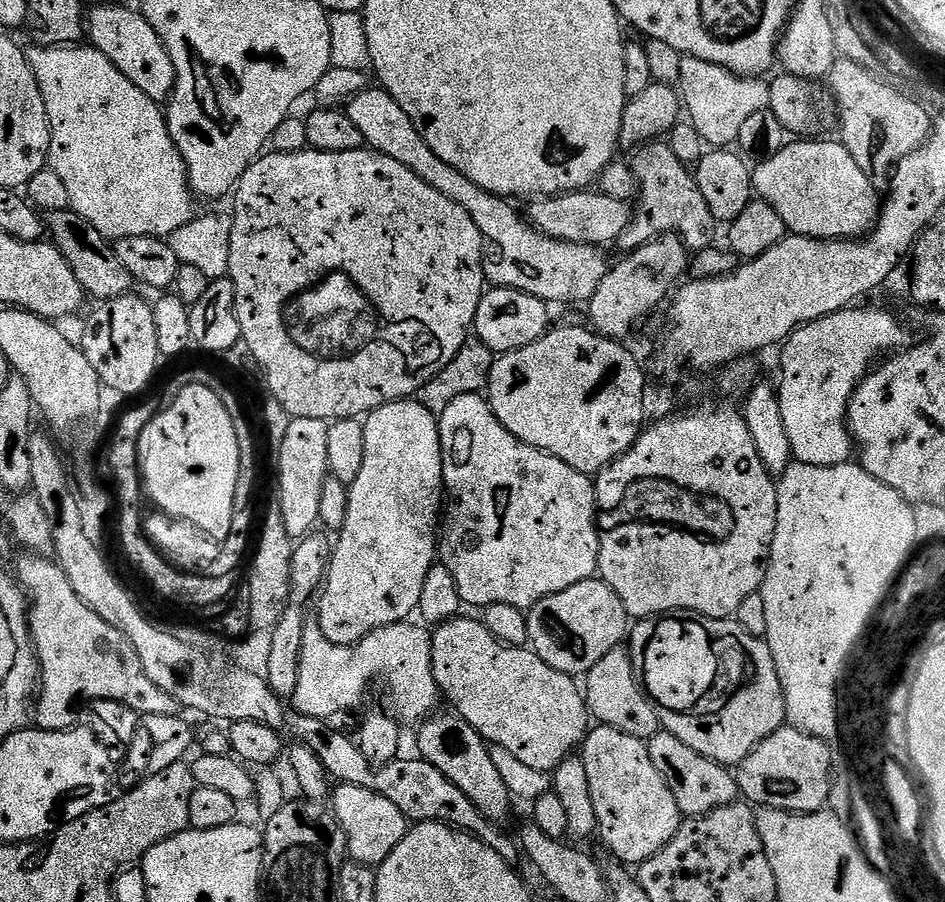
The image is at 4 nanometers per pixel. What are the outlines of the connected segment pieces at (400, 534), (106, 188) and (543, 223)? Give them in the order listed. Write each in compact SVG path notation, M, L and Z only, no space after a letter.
M409 398L407 400L395 400L392 404L376 408L368 413L364 420L364 433L366 434L366 458L362 458L362 470L358 473L358 478L354 478L354 482L348 485L346 522L335 537L334 547L331 549L331 559L328 561L326 575L322 583L322 591L318 596L320 609L316 612L317 618L320 619L318 627L326 639L335 644L353 646L362 638L369 636L375 628L385 628L391 624L407 621L411 617L408 615L413 615L417 611L426 576L438 560L438 529L442 524L442 505L446 500L444 475L442 474L440 426L437 417L426 406L420 405L415 398Z
M83 46L51 47L32 49L29 47L26 55L30 62L30 70L34 70L34 78L42 90L42 98L46 102L46 114L50 118L50 126L52 127L48 164L54 170L54 174L58 174L58 178L62 178L66 190L70 190L72 211L77 212L82 218L86 218L86 222L90 222L90 226L94 226L94 230L98 230L98 234L102 234L104 239L109 242L134 238L135 236L167 238L174 234L179 227L190 223L194 217L194 211L192 211L194 193L188 186L188 171L184 165L184 160L180 157L180 151L176 149L170 138L165 109L159 104L155 104L150 98L146 98L146 94L142 94L142 90L138 90L138 86L134 86L134 82L130 82L130 78L126 78L126 74L122 74L122 70L118 70L118 66L114 66L114 62L110 62L110 58L106 58L106 54L102 54L96 48L91 46L85 46L85 48L82 48Z
M598 190L563 192L560 196L533 199L529 204L532 205L526 211L526 216L532 227L544 236L562 242L615 245L632 222L633 209L629 201L603 196Z

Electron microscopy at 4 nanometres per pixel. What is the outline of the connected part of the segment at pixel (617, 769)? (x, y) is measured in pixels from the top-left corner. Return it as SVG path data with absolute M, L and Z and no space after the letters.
M596 726L584 738L582 759L590 781L590 798L594 798L596 832L601 842L616 855L613 857L619 863L625 866L645 864L674 838L674 834L678 834L682 823L682 813L678 810L678 802L674 802L674 794L670 794L670 786L666 786L654 762L650 762L647 743L630 734L622 734L622 730Z

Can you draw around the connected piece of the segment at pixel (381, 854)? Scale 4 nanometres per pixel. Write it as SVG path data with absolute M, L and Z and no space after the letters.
M340 784L337 789L330 796L330 811L344 832L348 843L347 855L358 864L384 864L394 846L398 846L398 842L402 842L407 834L410 821L402 814L402 810L398 810L398 806L394 806L394 802L382 798L382 794L374 790L353 784Z

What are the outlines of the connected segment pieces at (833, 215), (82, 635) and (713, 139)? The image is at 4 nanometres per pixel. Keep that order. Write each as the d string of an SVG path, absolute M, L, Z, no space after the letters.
M796 138L793 142L785 143L782 150L778 150L778 154L774 154L770 158L759 161L752 168L752 190L759 199L765 200L770 206L774 206L774 210L778 213L778 218L782 218L785 229L794 236L809 236L815 240L851 240L853 238L863 237L872 231L876 226L876 220L880 216L882 207L881 197L876 197L877 185L870 178L866 178L866 174L862 174L862 170L858 167L858 162L854 162L850 150L846 150L846 146L839 139L833 140L808 140L812 138Z
M28 550L16 552L17 556L10 563L10 572L27 597L30 607L27 609L28 632L31 636L32 647L35 648L38 665L38 708L40 704L39 727L45 732L66 732L73 727L76 716L76 704L83 700L93 702L96 700L113 700L124 703L141 715L168 715L177 716L181 706L170 694L154 685L146 677L146 670L142 670L142 662L135 653L134 646L130 644L123 634L104 622L74 592L70 586L70 579L55 559L47 558L44 554L33 554Z
M680 56L680 84L678 91L682 101L683 111L687 119L698 130L698 134L704 140L705 145L716 150L724 150L736 144L738 134L742 134L742 126L758 110L766 110L770 107L770 84L767 79L755 76L735 76L730 70L718 66L714 62L702 62L702 58L693 56Z

